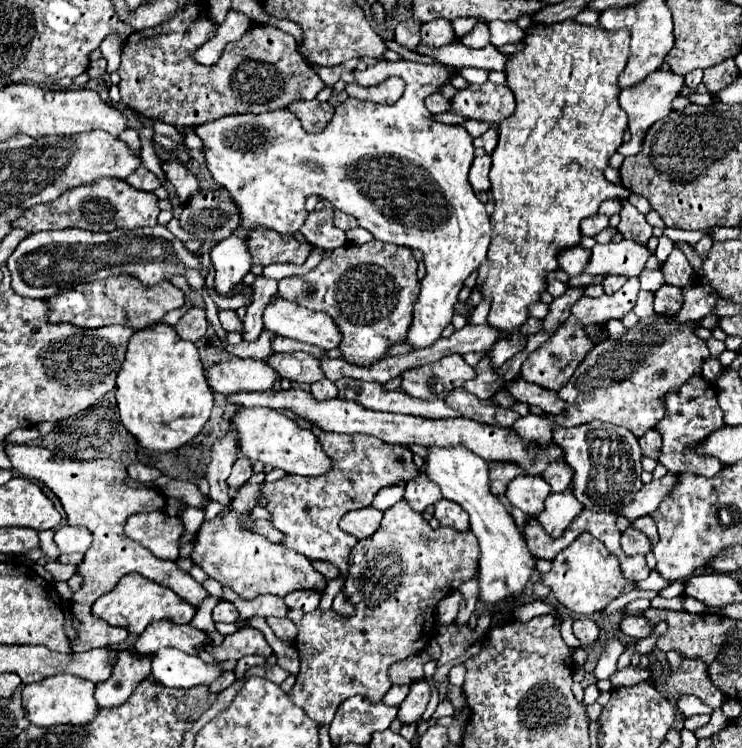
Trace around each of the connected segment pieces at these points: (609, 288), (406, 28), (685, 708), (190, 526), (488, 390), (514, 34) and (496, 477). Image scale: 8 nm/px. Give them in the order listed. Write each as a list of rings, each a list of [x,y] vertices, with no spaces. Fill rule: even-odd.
[[[608,276],[604,282],[602,282],[602,286],[604,286],[604,292],[606,294],[614,294],[620,286],[624,286],[626,284],[626,276]]]
[[[414,18],[404,20],[404,22],[400,22],[396,26],[394,40],[398,44],[402,44],[402,46],[406,46],[406,48],[412,50],[412,48],[416,48],[420,44],[420,28],[422,28],[420,20],[414,20]]]
[[[684,696],[680,702],[678,702],[678,710],[688,718],[692,714],[712,714],[713,710],[706,704],[702,704],[696,696]]]
[[[186,506],[183,511],[184,512],[181,512],[179,516],[185,526],[185,532],[182,538],[180,538],[180,548],[195,536],[204,521],[204,512],[198,512],[204,511],[202,509]]]
[[[484,356],[476,366],[476,378],[468,380],[464,384],[464,390],[472,392],[480,400],[490,400],[496,394],[496,390],[500,390],[502,386],[504,386],[502,376],[492,368],[488,356]]]
[[[492,20],[492,22],[488,22],[488,28],[490,28],[490,44],[492,46],[504,46],[510,42],[520,42],[524,36],[524,32],[518,28],[516,22],[508,24],[502,20]]]
[[[488,464],[488,478],[492,480],[492,494],[500,496],[506,492],[506,486],[512,478],[526,474],[516,468],[516,464]]]

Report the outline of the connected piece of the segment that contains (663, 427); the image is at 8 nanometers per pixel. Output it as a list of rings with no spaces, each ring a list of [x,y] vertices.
[[[692,376],[692,380],[682,384],[676,392],[664,396],[664,406],[666,406],[666,416],[656,424],[656,430],[662,434],[664,440],[658,462],[662,462],[670,472],[676,474],[692,472],[706,478],[716,476],[724,468],[724,464],[712,460],[712,456],[696,456],[696,452],[692,452],[692,446],[700,444],[700,440],[706,440],[708,432],[716,432],[716,428],[724,426],[722,410],[718,406],[712,384],[706,382],[702,376]]]

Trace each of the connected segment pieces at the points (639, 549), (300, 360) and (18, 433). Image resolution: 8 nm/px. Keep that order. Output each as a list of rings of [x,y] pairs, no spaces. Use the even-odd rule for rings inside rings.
[[[628,526],[626,532],[622,532],[620,546],[622,546],[622,550],[624,550],[628,556],[648,554],[648,552],[650,552],[650,540],[646,538],[646,534],[642,534],[640,530],[630,528],[630,526]]]
[[[292,352],[292,354],[274,354],[270,356],[268,364],[290,382],[300,384],[314,384],[324,378],[324,372],[320,372],[320,360],[316,356],[304,354],[304,352]]]
[[[22,428],[22,430],[14,430],[10,436],[8,436],[8,440],[10,442],[22,442],[22,444],[28,444],[28,442],[32,442],[32,440],[36,440],[36,438],[40,438],[40,432],[36,430],[36,428]]]

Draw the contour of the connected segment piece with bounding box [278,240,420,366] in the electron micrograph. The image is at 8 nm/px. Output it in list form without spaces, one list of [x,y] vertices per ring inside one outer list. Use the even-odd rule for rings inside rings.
[[[372,240],[368,244],[356,246],[356,244],[344,244],[332,252],[332,256],[324,258],[312,272],[306,276],[294,276],[284,278],[278,282],[278,294],[286,300],[298,302],[310,310],[320,310],[332,316],[332,320],[342,330],[344,338],[340,342],[340,350],[344,354],[344,360],[358,366],[370,366],[384,358],[390,344],[404,342],[406,332],[412,322],[412,306],[416,302],[416,296],[420,292],[420,282],[416,278],[416,258],[412,252],[404,246],[396,244],[384,244],[380,240]],[[308,290],[314,290],[314,294],[308,294]],[[348,352],[382,352],[382,354],[348,354]]]

